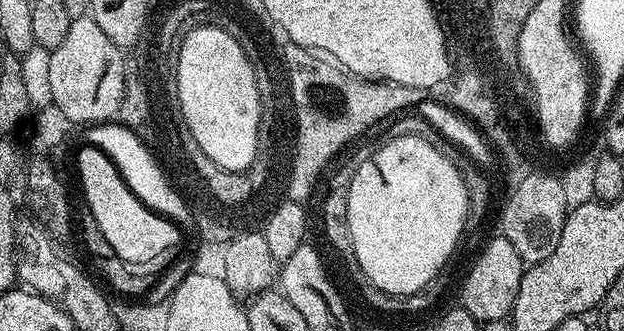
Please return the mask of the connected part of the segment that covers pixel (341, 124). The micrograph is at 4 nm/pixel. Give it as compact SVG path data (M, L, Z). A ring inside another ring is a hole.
M316 48L316 98L310 106L300 104L300 146L299 158L296 158L295 173L292 179L292 194L295 198L304 198L311 189L314 177L321 177L328 161L343 146L351 147L359 134L367 132L371 126L379 124L383 118L391 119L397 112L404 112L407 106L416 106L426 92L413 86L399 86L387 80L369 80L358 78L348 71L338 60L322 48Z

